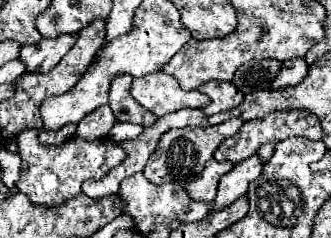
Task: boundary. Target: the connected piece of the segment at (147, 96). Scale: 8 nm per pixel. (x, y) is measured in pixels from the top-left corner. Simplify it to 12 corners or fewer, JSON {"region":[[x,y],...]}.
{"region":[[163,71],[133,79],[131,95],[157,117],[203,109],[201,91],[183,91]]}

